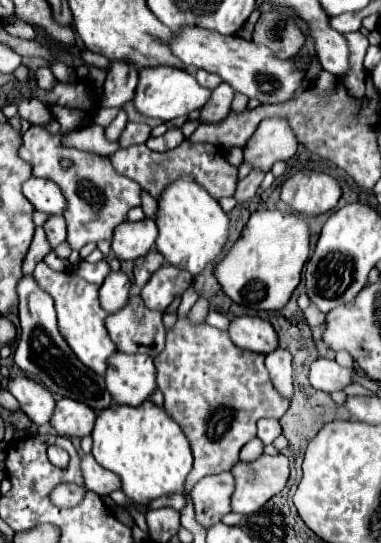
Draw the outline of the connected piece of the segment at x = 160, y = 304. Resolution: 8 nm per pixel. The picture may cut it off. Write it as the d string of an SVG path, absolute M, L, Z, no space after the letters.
M164 265L164 269L158 269L154 277L150 277L148 285L142 287L142 299L148 309L164 313L168 305L172 303L174 295L182 295L184 289L192 285L192 277L188 273L182 273L182 269L174 269L174 265Z

